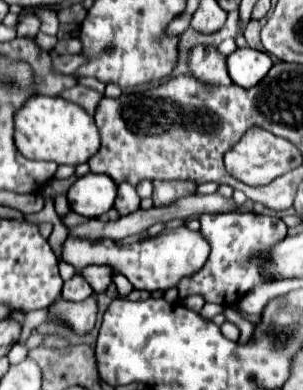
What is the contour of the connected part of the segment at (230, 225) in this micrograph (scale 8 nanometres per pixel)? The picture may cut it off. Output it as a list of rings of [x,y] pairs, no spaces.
[[[217,213],[217,215],[201,215],[201,235],[211,245],[211,255],[203,269],[193,273],[191,277],[183,277],[177,285],[179,297],[185,299],[189,295],[203,295],[209,303],[219,303],[223,307],[231,307],[237,303],[237,297],[245,295],[255,285],[267,281],[255,265],[247,265],[247,257],[267,249],[275,241],[285,237],[287,225],[273,215],[255,215],[255,213]]]

